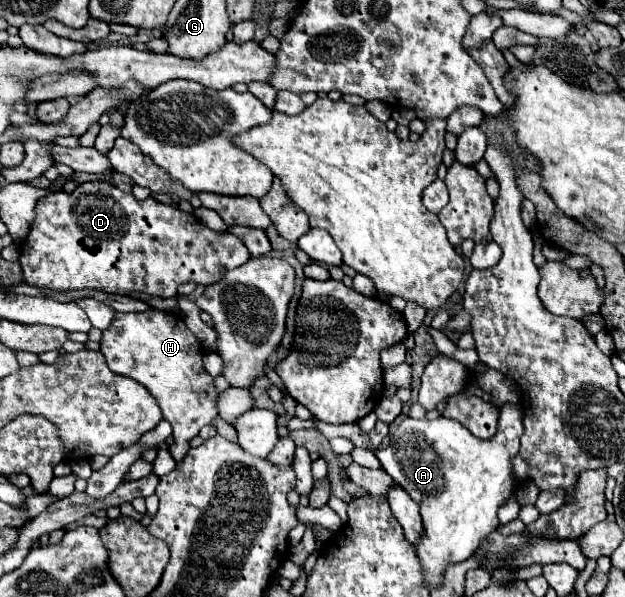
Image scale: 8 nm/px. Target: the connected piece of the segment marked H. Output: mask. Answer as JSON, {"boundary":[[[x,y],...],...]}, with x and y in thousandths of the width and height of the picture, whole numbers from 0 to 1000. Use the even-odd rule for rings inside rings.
{"boundary":[[[242,516],[232,523],[184,526],[178,546],[165,553],[162,593],[178,623],[219,637],[251,670],[261,700],[277,714],[280,744],[270,747],[270,757],[283,781],[290,781],[290,771],[302,754],[302,737],[347,697],[344,670],[350,660],[344,657],[341,633],[325,616],[318,570],[286,526]]]}

